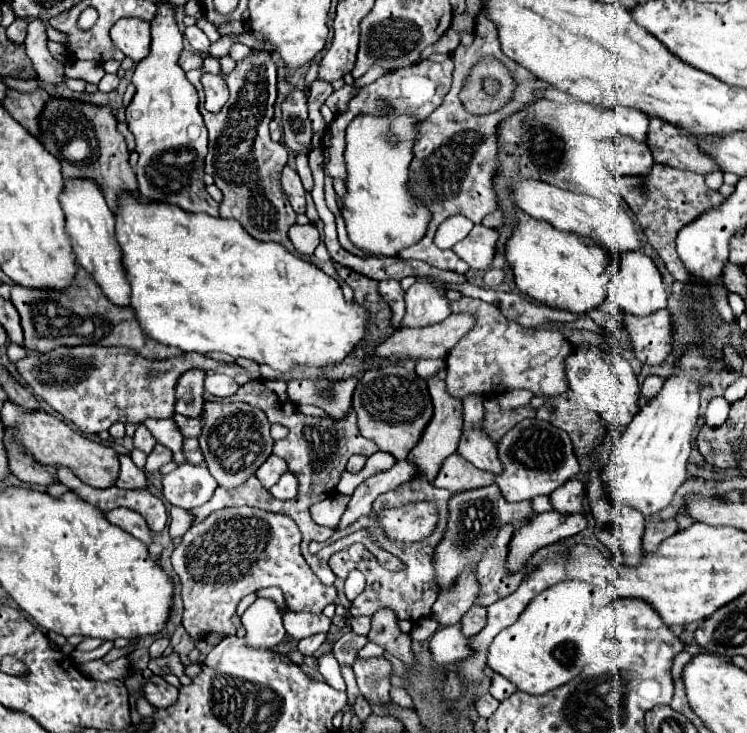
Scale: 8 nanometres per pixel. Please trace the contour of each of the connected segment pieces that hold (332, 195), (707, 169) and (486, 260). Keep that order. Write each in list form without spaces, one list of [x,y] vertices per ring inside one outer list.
[[[325,176],[325,201],[333,214],[336,215],[336,213],[341,212],[337,205],[337,195],[333,187],[333,179],[329,176]]]
[[[650,119],[650,135],[646,143],[656,163],[700,175],[720,171],[720,165],[706,155],[706,151],[702,151],[694,139],[680,129],[670,127],[670,123],[662,123],[662,119]]]
[[[474,225],[474,229],[454,245],[454,253],[472,269],[488,269],[496,255],[496,243],[498,231],[484,225]]]

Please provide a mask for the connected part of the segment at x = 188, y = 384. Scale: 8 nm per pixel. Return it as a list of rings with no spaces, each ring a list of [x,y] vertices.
[[[188,371],[182,375],[176,387],[178,403],[176,403],[176,413],[184,417],[200,417],[204,411],[204,371]]]

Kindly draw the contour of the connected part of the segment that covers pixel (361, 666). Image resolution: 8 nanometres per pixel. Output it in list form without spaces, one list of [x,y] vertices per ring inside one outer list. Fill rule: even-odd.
[[[370,657],[370,659],[356,659],[354,673],[360,687],[362,697],[386,703],[390,701],[390,675],[392,663],[386,657]]]

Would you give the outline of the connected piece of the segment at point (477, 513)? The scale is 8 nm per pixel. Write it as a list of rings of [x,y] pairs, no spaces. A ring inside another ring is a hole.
[[[492,483],[490,487],[474,489],[474,491],[462,491],[458,495],[452,495],[450,499],[450,521],[446,535],[442,543],[438,545],[438,555],[434,555],[434,567],[436,567],[436,577],[438,577],[438,587],[448,589],[450,583],[458,577],[462,569],[466,569],[466,563],[478,563],[482,557],[482,551],[486,549],[486,543],[494,539],[498,533],[500,523],[512,523],[512,521],[522,521],[534,517],[534,511],[530,509],[530,501],[520,501],[520,503],[510,503],[502,497],[498,499],[498,485]]]

